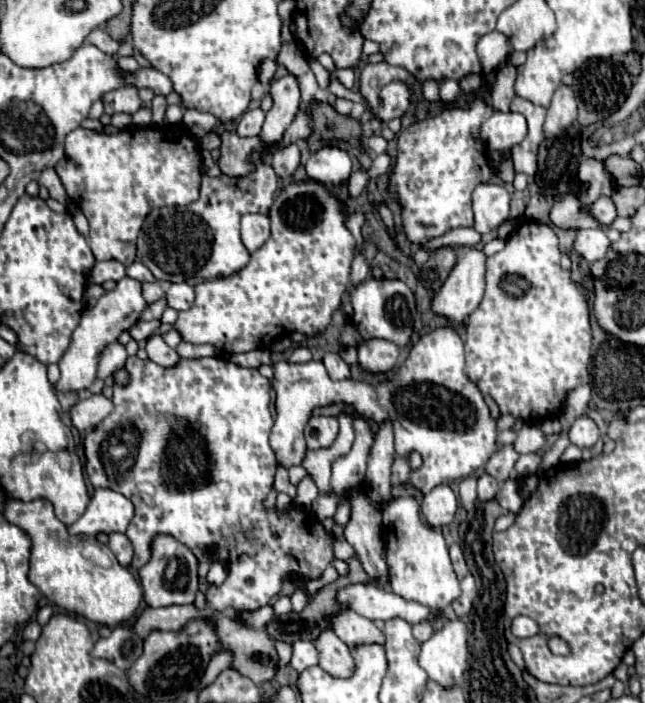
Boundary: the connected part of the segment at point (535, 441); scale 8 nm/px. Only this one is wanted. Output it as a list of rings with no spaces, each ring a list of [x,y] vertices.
[[[525,423],[523,429],[517,433],[517,439],[513,441],[515,451],[521,455],[529,451],[537,453],[543,449],[543,445],[545,445],[545,435],[533,423]]]

